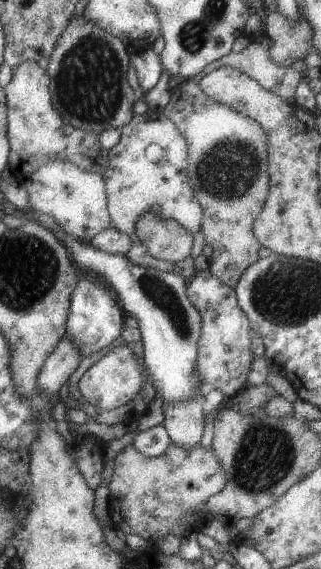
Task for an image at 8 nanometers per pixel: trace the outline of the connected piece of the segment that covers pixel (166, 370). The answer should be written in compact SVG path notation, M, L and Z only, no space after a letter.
M29 208L33 214L31 220L35 223L44 225L50 229L52 233L59 236L59 239L70 249L74 262L78 266L86 269L89 268L102 276L104 282L108 282L110 288L119 296L121 307L129 312L130 317L134 317L137 322L137 328L141 334L141 344L143 346L143 354L140 358L145 374L153 380L155 391L162 397L161 409L164 405L174 403L187 403L196 391L200 391L203 396L213 390L210 385L204 384L195 371L196 368L196 341L200 334L200 314L194 309L191 301L187 297L187 281L183 276L174 274L173 272L159 271L153 268L144 268L140 265L131 263L126 256L110 254L97 249L91 242L88 244L80 242L78 237L68 234L52 215L44 214L40 211L34 211Z

